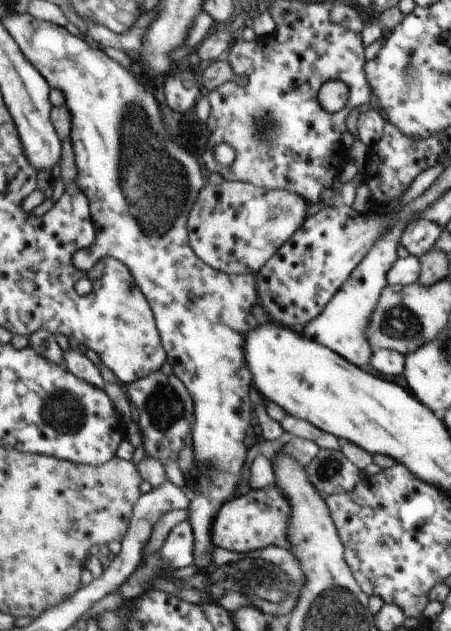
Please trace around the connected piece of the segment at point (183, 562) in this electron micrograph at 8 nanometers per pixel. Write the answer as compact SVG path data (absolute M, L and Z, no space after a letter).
M191 521L179 523L169 535L165 547L159 551L177 571L195 563L195 529Z

